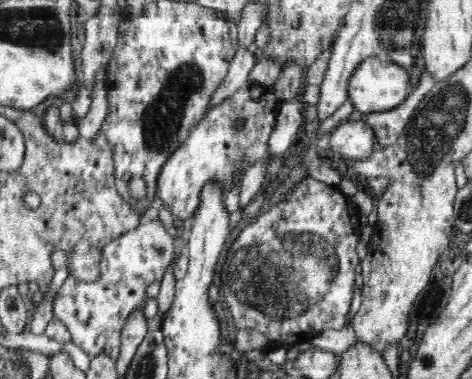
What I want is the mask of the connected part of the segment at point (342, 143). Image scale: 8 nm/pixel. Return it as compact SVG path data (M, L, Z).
M344 120L331 130L330 151L338 152L353 161L370 158L376 152L376 135L367 122Z

